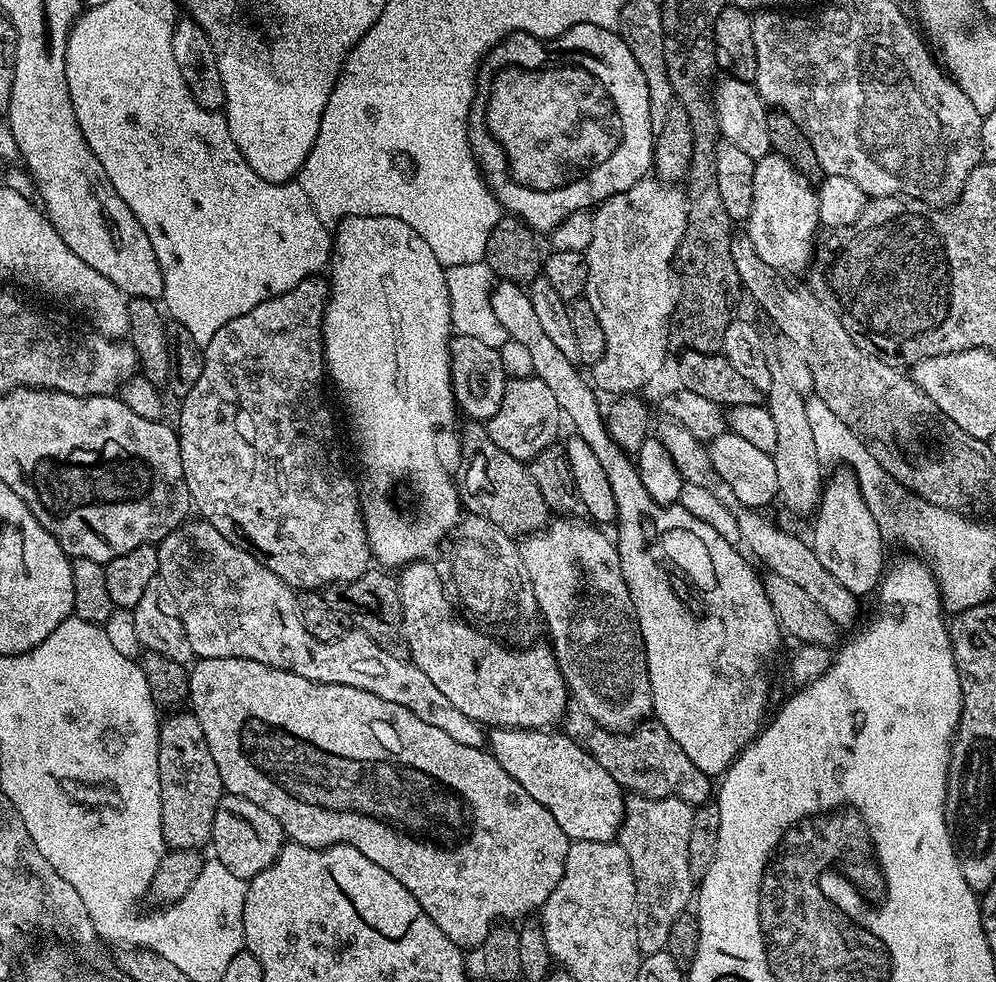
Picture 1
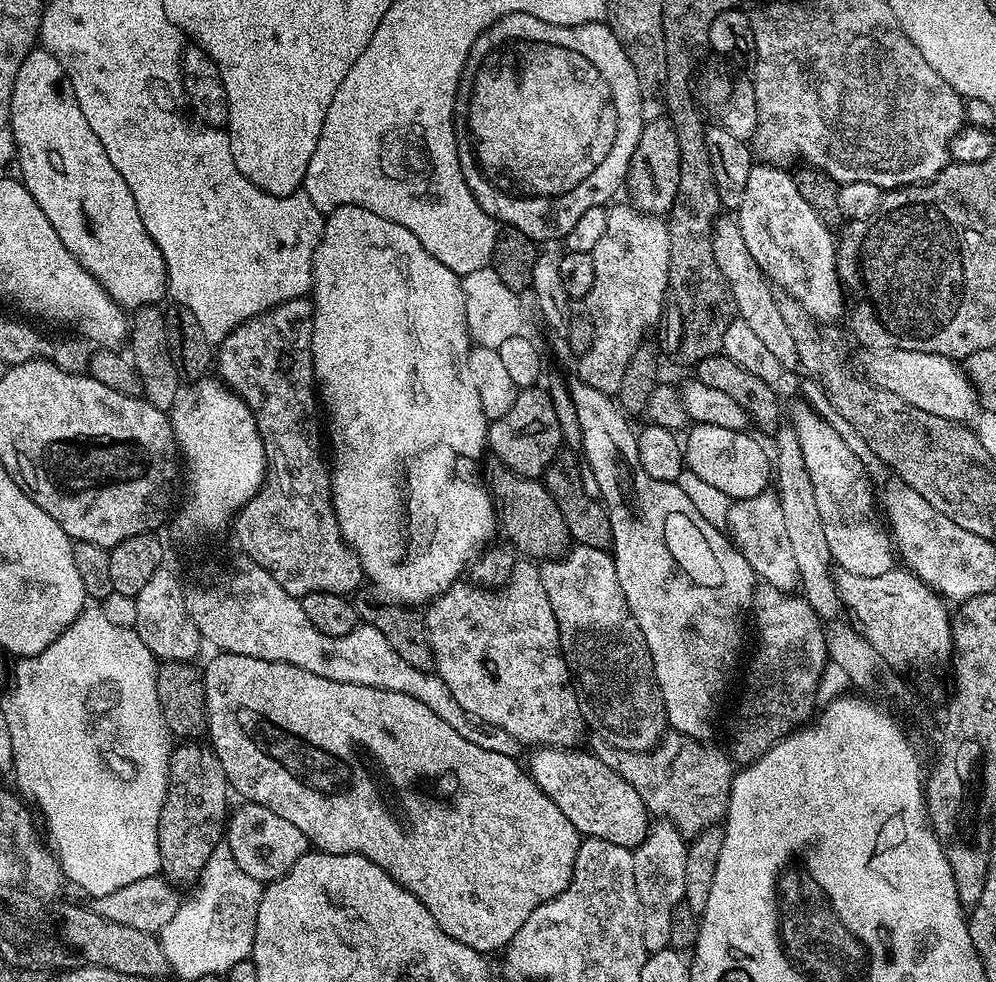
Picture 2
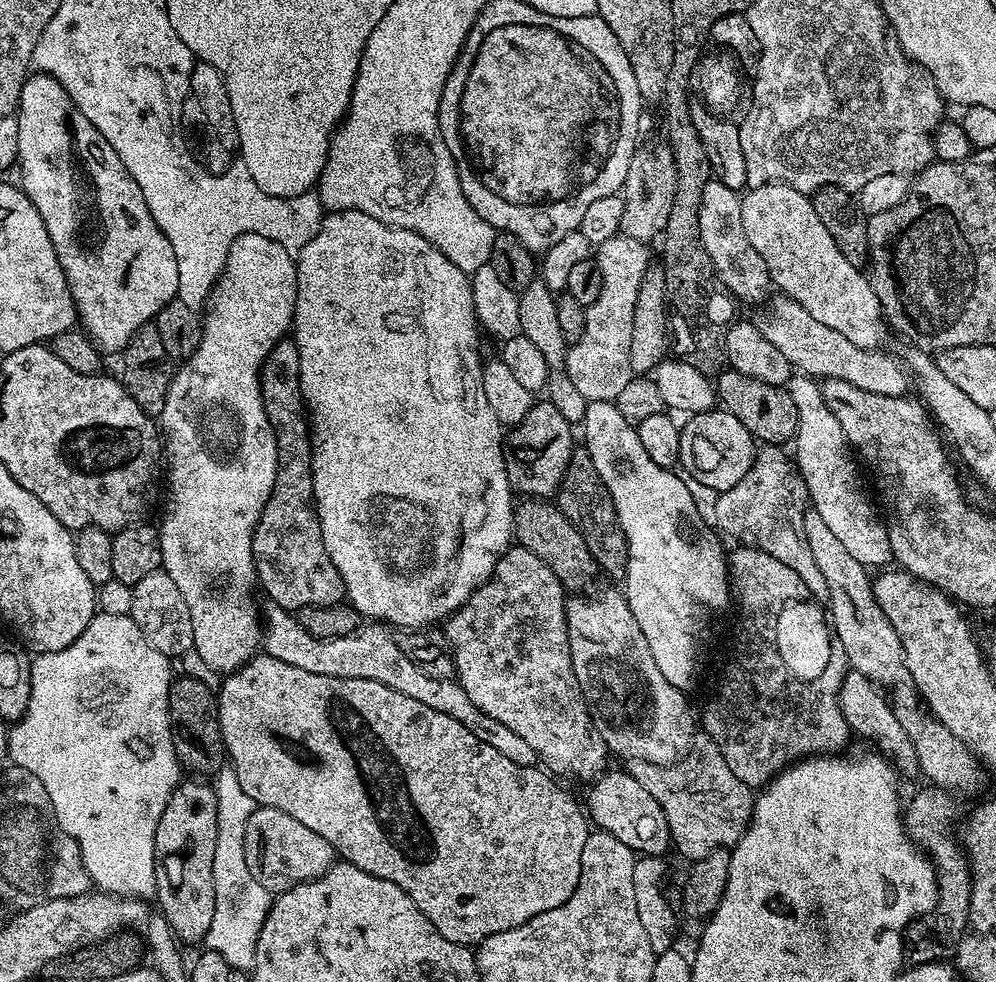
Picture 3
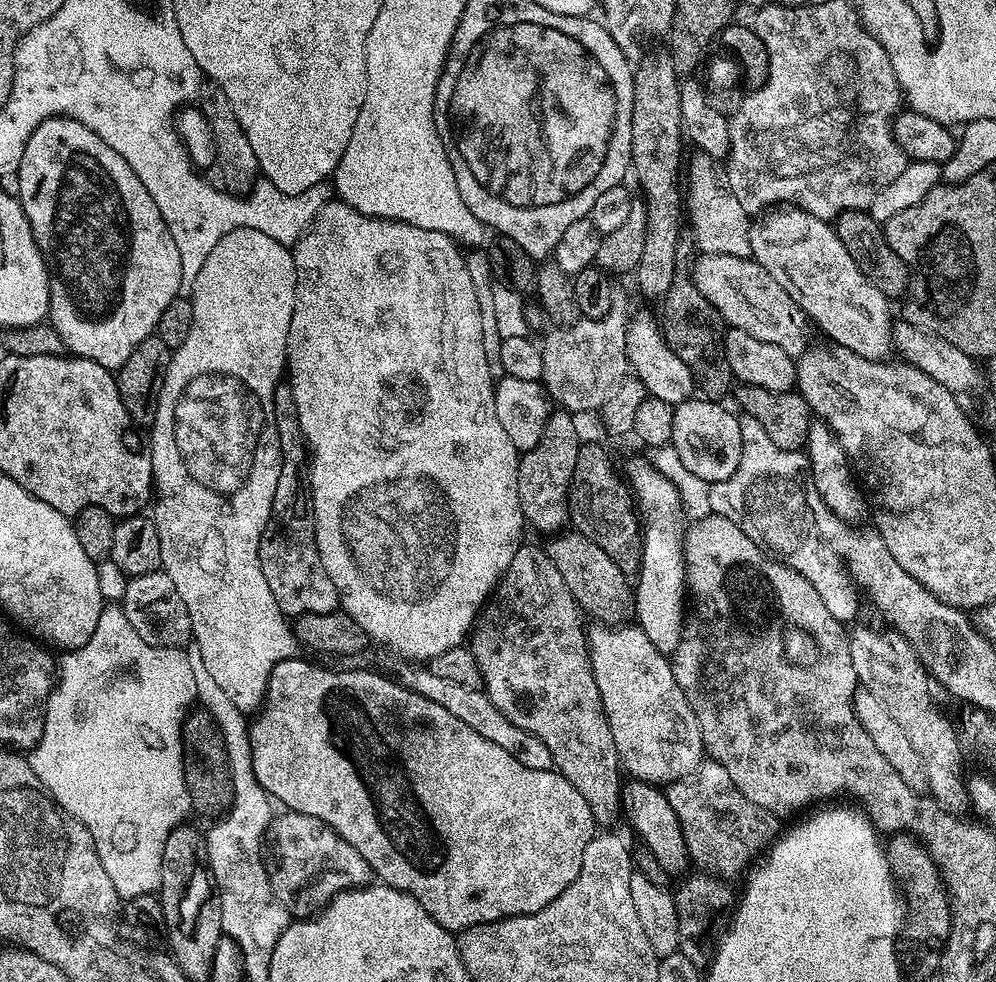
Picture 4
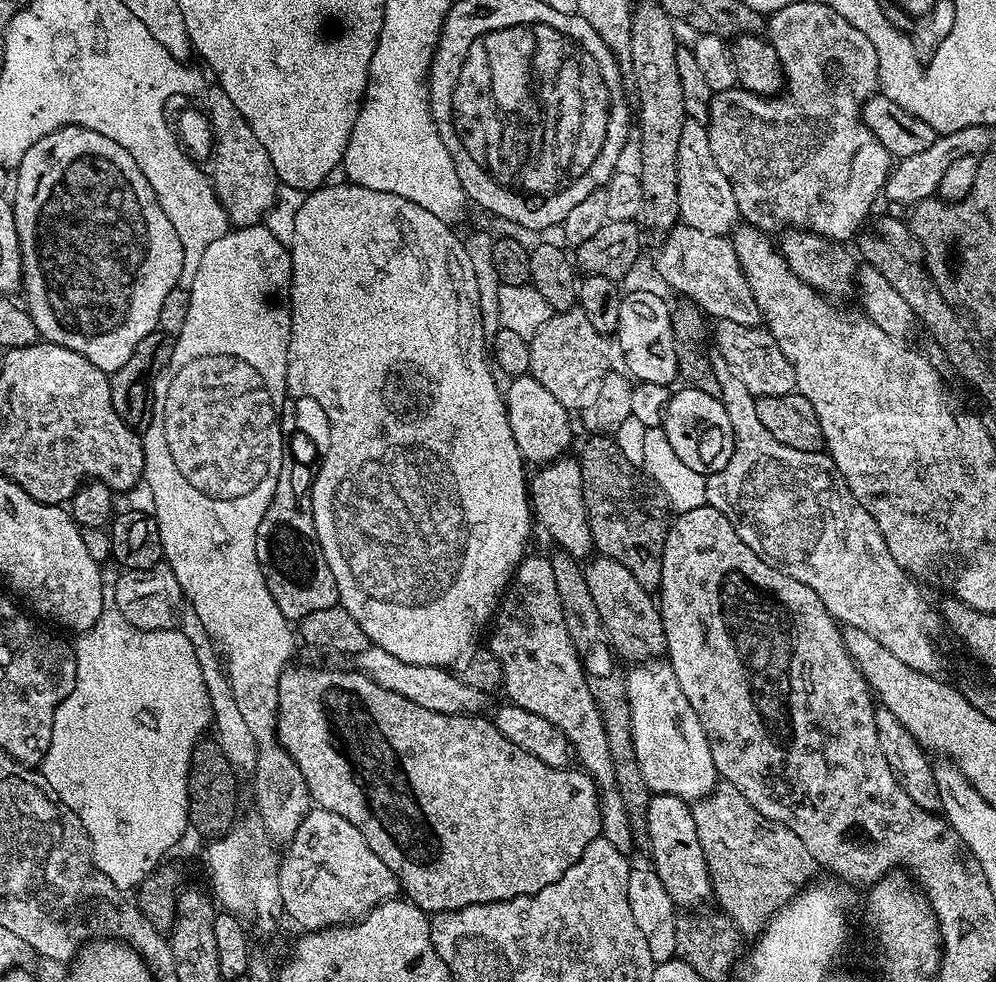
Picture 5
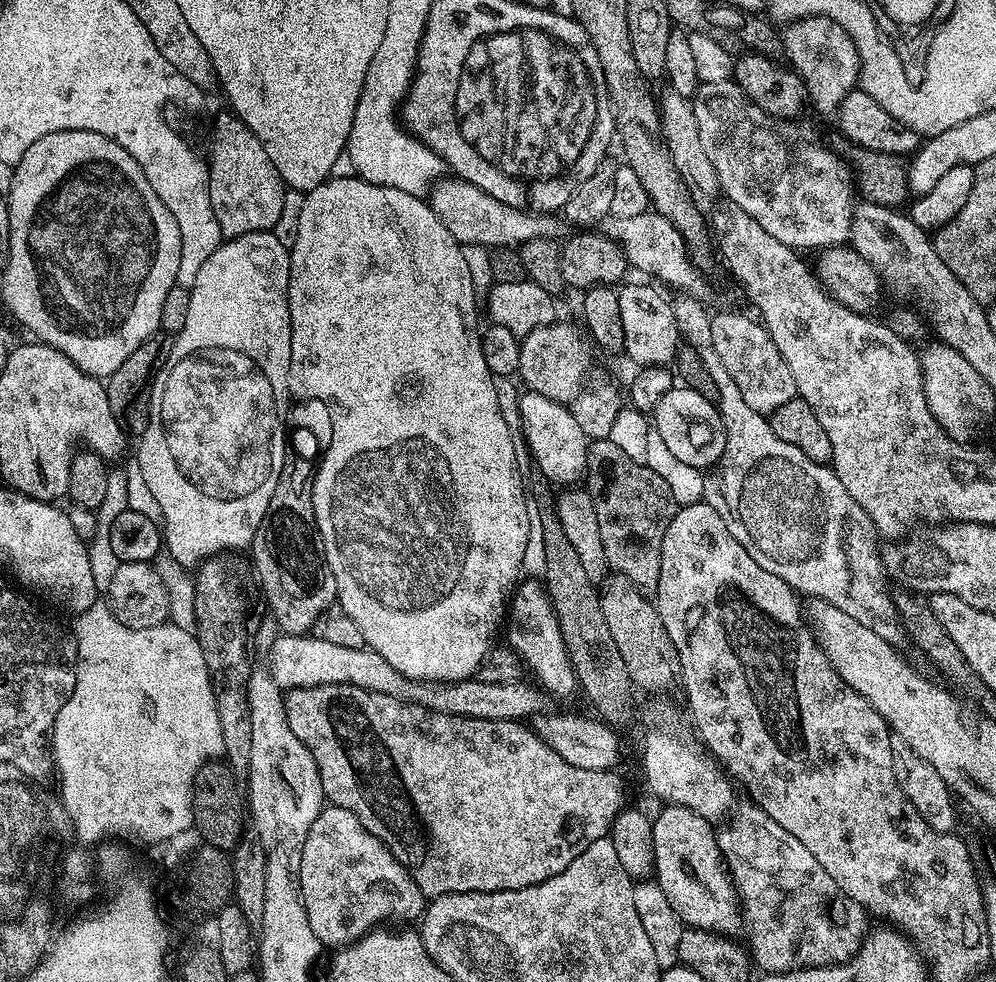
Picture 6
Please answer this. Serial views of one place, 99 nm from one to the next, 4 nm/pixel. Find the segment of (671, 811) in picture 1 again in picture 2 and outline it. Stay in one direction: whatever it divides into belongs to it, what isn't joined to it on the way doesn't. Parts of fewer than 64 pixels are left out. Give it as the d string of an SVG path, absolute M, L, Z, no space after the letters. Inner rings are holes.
M663 818L649 827L646 838L633 851L634 886L638 886L638 902L642 914L642 942L649 953L661 951L670 945L670 920L673 907L684 898L686 890L686 838Z

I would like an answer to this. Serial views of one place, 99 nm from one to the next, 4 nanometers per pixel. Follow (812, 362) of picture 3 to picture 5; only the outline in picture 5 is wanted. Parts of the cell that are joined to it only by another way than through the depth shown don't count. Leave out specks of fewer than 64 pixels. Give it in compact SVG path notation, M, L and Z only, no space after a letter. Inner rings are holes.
M677 224L663 239L663 244L656 258L656 270L659 276L672 288L680 292L680 296L698 305L700 310L711 319L741 323L746 326L758 326L762 317L754 300L749 283L745 280L741 263L738 262L731 239L725 236L706 235L700 230Z

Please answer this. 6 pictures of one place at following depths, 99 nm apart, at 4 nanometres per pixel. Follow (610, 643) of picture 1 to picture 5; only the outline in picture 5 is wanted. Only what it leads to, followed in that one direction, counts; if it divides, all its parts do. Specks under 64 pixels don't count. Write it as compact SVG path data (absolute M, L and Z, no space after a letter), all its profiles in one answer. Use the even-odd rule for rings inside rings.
M653 658L629 668L626 687L634 752L646 786L652 794L677 796L689 802L709 796L718 783L714 758L702 722L682 694L671 664Z

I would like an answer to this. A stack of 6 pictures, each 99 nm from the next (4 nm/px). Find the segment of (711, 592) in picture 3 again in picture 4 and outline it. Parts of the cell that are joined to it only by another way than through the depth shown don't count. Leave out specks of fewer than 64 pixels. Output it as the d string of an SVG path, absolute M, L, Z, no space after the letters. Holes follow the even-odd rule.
M636 456L626 471L626 483L632 490L642 525L640 571L634 584L638 627L665 654L672 654L686 631L686 573L684 536L686 517L680 501L680 489L670 477L656 469L653 461Z

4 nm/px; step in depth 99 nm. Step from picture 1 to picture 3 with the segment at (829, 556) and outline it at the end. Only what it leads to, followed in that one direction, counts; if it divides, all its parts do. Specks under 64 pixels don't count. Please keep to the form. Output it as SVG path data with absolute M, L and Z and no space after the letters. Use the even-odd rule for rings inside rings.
M796 372L784 387L798 411L794 463L807 488L813 511L819 514L852 558L867 568L883 567L882 564L889 563L892 557L888 527L872 506L872 500L856 466L851 444L842 434L838 418L826 406L821 396L820 384L813 377Z

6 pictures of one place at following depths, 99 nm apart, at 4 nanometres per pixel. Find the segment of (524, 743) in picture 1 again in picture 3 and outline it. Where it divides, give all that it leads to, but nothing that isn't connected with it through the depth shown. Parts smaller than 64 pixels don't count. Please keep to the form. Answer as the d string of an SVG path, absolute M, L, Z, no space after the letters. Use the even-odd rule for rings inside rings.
M605 771L604 775L591 781L586 800L586 812L591 823L597 829L607 830L611 836L618 838L630 850L646 856L665 855L664 851L672 844L670 826L666 822L666 814L662 814L662 806L626 771Z

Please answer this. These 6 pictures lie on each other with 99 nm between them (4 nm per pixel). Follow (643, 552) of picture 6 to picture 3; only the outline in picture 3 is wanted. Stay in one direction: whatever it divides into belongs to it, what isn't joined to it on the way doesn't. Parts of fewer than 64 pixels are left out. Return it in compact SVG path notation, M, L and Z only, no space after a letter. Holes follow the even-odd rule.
M582 446L573 447L568 469L562 478L559 490L556 491L554 503L563 516L575 526L578 534L582 534L590 554L596 560L597 569L612 579L609 581L623 582L628 569L626 538L622 534L614 502L602 478L598 476L598 470L594 470L594 462L590 462L590 454Z

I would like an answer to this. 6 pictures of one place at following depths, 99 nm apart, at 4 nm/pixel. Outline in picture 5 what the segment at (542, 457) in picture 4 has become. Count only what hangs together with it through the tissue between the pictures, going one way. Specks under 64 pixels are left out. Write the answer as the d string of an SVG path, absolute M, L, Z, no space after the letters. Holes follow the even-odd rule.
M565 454L558 460L549 460L547 464L537 467L533 471L536 472L533 476L531 473L528 494L535 523L539 527L540 524L544 527L545 534L556 543L555 547L559 551L568 552L576 561L580 562L593 555L594 545L592 543L592 531L590 530L590 522L588 521L586 502L582 494L582 470L580 469L580 461L573 457L571 460L570 457L571 455Z

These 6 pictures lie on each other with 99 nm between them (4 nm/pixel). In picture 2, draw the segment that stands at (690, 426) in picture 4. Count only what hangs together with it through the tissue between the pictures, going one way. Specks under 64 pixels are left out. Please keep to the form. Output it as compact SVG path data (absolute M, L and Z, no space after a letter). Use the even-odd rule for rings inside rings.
M693 423L687 432L688 441L684 440L682 444L686 468L703 482L722 490L731 501L752 498L769 487L774 476L769 449L767 452L747 431L739 432L723 426Z

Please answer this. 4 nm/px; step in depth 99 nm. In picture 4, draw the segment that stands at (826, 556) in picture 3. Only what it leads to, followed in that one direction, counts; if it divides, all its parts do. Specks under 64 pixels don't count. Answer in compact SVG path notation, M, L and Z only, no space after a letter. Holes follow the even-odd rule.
M876 628L851 629L848 645L856 679L864 690L874 694L886 706L887 711L902 726L903 733L926 766L930 792L936 803L943 804L957 814L963 813L963 808L968 804L968 790L965 777L960 777L962 749L957 729L953 721L951 724L940 713L940 708L932 697L933 685L930 683L928 669L924 667L917 649L899 632L883 631L879 632Z

